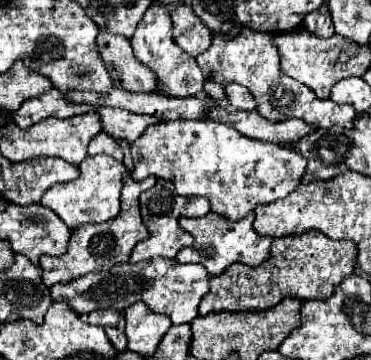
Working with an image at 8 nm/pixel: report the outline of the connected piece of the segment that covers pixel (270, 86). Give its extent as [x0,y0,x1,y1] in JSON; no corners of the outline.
[197,28,355,128]

